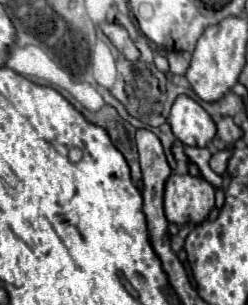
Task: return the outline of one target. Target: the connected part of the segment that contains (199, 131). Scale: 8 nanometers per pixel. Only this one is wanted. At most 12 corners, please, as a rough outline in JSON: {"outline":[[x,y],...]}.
{"outline":[[176,97],[168,123],[184,145],[206,147],[216,133],[196,99]]}

